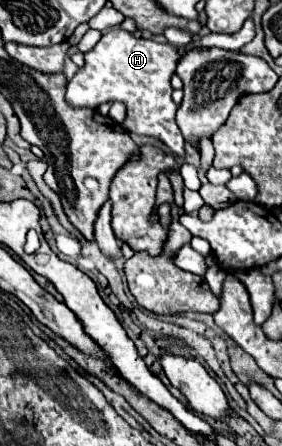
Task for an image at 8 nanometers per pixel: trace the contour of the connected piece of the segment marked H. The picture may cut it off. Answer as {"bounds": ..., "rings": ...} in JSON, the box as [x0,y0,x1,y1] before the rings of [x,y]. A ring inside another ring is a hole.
{"bounds":[67,18,255,156],"rings":[[[249,18],[239,32],[227,34],[207,34],[197,40],[193,40],[187,48],[175,48],[171,44],[159,44],[155,40],[137,38],[121,28],[113,28],[101,36],[97,46],[85,54],[85,66],[79,68],[79,72],[73,76],[73,80],[67,86],[67,102],[77,108],[97,108],[103,102],[123,102],[127,106],[127,120],[125,128],[133,134],[143,136],[155,136],[161,142],[167,144],[167,148],[183,156],[183,134],[177,128],[175,112],[177,104],[171,100],[171,76],[175,74],[177,62],[181,56],[191,48],[223,48],[237,52],[241,46],[251,42],[255,36],[253,20]]]}

